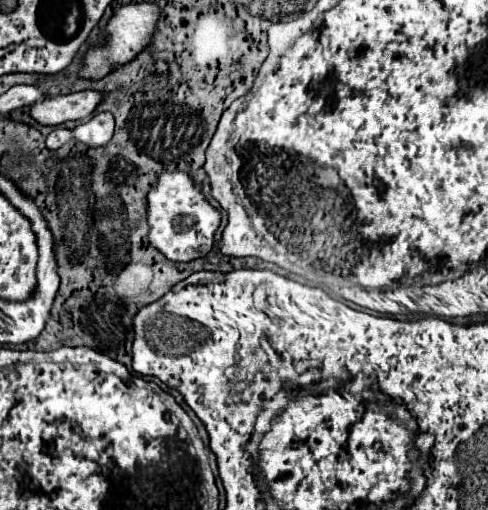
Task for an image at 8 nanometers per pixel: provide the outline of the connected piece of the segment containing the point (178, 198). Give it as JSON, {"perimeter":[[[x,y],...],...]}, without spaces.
{"perimeter":[[[162,172],[158,182],[150,184],[146,194],[146,224],[148,242],[168,260],[190,262],[206,256],[212,250],[214,234],[220,226],[220,212],[210,206],[200,188],[196,188],[188,172]]]}

